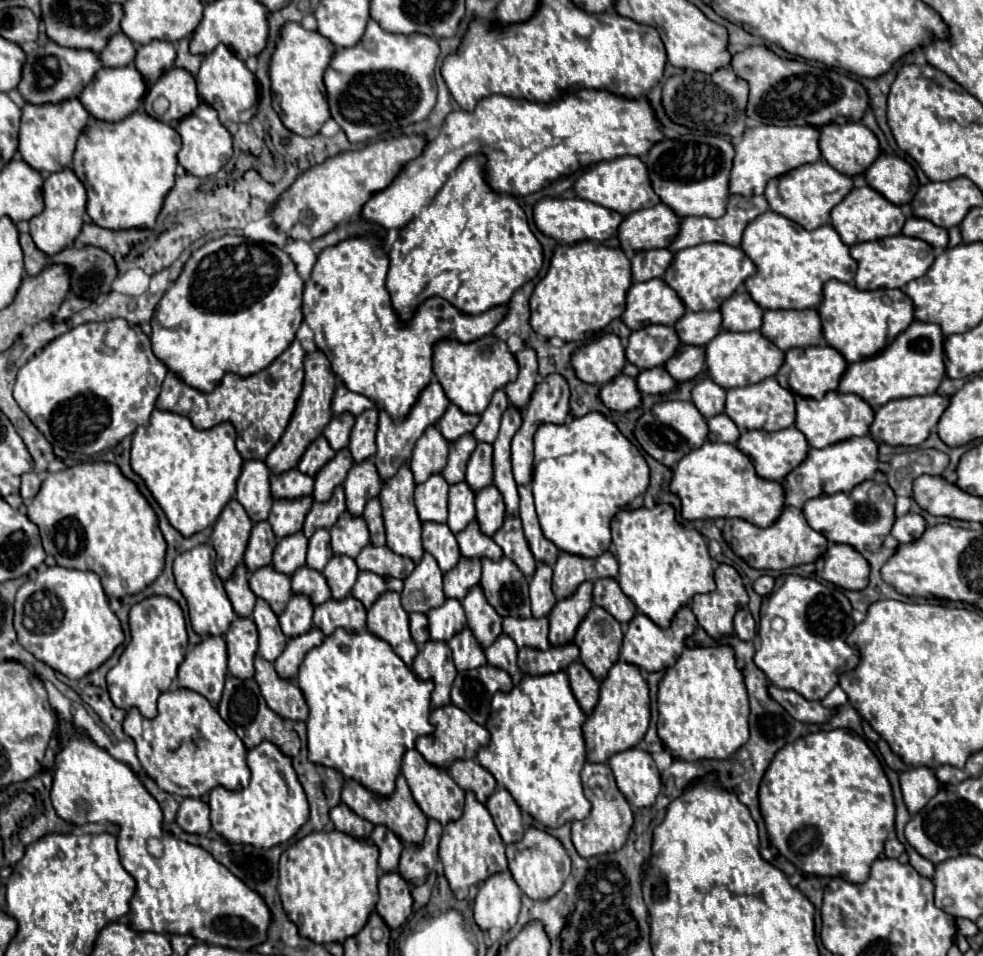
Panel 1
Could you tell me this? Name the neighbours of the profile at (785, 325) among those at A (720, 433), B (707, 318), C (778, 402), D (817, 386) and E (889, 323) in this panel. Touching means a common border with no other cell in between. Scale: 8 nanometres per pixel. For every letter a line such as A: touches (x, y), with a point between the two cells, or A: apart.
A: apart
B: apart
C: apart
D: touches (803, 346)
E: touches (819, 325)

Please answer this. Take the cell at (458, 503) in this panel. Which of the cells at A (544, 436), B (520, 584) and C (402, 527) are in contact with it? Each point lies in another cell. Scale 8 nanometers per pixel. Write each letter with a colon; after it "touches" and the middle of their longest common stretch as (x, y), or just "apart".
A: apart
B: apart
C: apart

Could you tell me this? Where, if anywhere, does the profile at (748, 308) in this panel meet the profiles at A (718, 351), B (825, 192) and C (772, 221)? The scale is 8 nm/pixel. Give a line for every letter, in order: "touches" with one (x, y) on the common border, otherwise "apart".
A: touches (739, 331)
B: apart
C: touches (752, 299)

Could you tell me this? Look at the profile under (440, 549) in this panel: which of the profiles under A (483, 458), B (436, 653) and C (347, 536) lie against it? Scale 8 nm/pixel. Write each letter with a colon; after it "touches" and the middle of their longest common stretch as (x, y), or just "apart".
A: apart
B: apart
C: apart

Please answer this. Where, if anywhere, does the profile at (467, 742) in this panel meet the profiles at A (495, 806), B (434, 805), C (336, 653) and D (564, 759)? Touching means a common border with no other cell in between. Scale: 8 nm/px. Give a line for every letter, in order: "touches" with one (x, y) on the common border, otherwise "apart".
A: apart
B: touches (428, 762)
C: touches (427, 734)
D: touches (487, 744)

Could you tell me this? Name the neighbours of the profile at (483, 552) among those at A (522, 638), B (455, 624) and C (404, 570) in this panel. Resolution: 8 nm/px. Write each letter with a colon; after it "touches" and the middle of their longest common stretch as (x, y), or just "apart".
A: apart
B: apart
C: apart

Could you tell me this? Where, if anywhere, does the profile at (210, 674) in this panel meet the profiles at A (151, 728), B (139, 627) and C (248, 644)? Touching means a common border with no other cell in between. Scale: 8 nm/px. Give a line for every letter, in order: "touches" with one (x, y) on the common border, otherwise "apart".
A: touches (198, 694)
B: touches (180, 663)
C: touches (227, 654)

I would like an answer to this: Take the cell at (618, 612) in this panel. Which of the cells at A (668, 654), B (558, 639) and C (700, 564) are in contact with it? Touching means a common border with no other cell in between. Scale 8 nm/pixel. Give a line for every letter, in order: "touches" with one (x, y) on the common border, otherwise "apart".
A: touches (630, 620)
B: touches (591, 595)
C: touches (626, 595)

